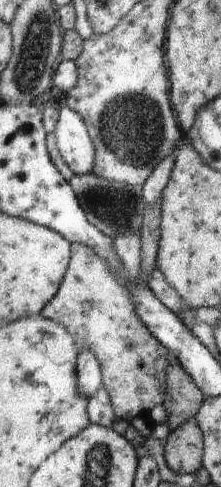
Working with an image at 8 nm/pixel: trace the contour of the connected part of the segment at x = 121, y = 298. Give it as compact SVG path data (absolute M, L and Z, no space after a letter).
M71 243L71 261L66 277L40 317L64 325L79 351L90 349L96 355L115 417L130 421L165 401L169 351L140 320L126 280L123 275L116 277L92 247Z

